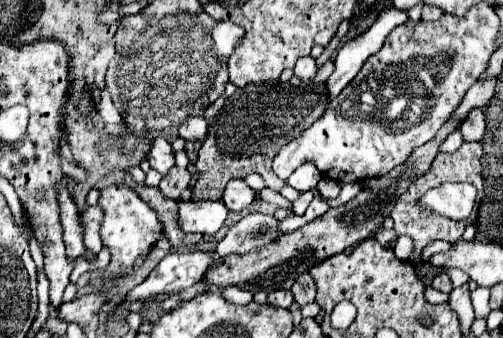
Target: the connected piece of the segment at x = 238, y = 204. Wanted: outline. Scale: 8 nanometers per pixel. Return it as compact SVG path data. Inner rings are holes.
M231 180L225 188L225 196L223 196L223 204L229 210L241 212L245 210L251 202L255 200L255 192L245 184L245 180Z

